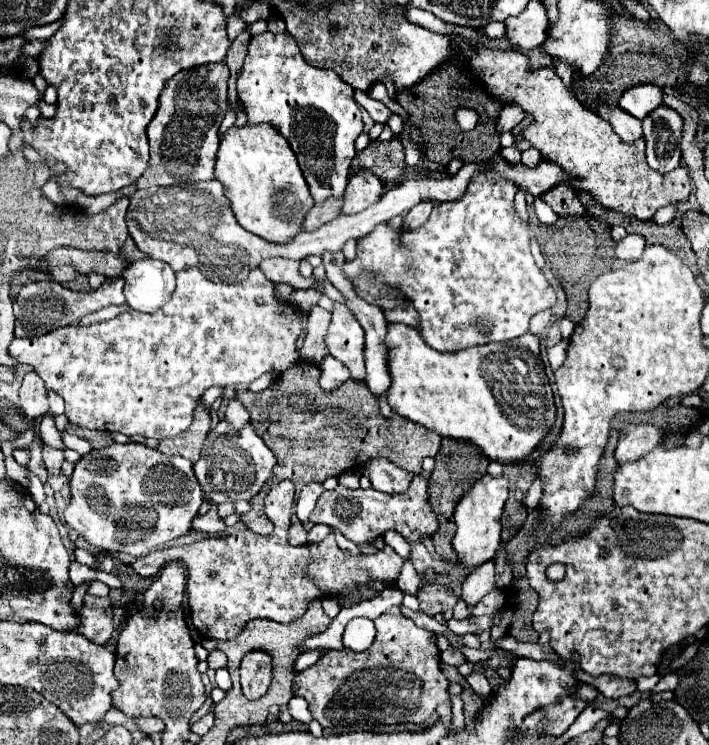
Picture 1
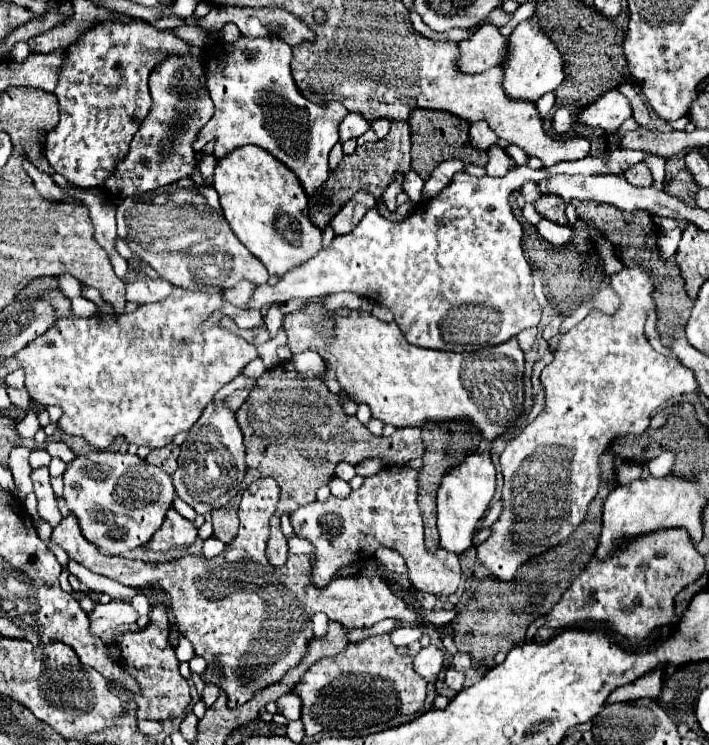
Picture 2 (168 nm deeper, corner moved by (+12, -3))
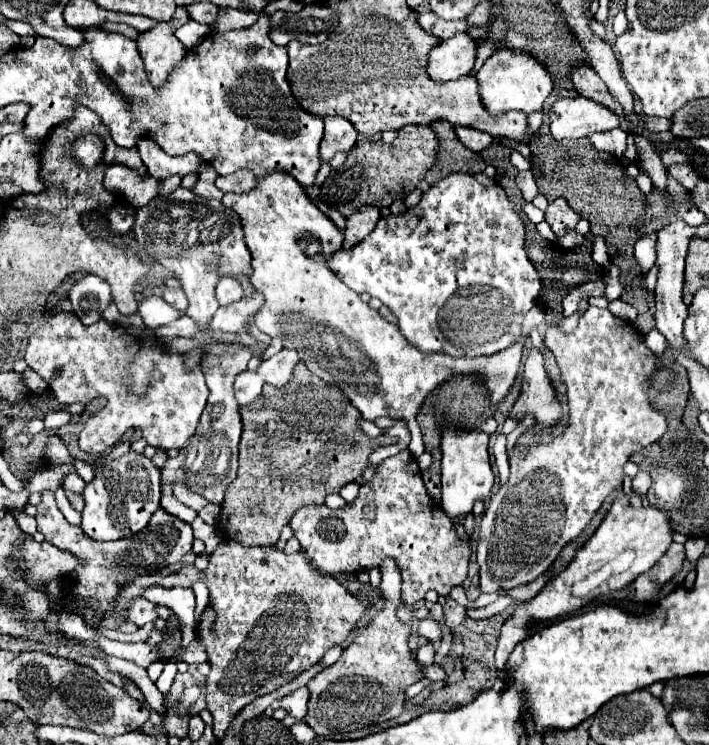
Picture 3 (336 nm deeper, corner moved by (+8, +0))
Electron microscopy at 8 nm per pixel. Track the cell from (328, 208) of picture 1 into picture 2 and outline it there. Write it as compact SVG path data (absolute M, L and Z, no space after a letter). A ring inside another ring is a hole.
M394 120L386 138L382 138L378 142L366 142L366 144L358 146L354 150L354 154L344 156L342 162L338 164L338 168L330 172L328 182L324 182L324 186L320 190L316 190L316 192L326 192L326 196L332 196L332 198L324 200L322 206L318 206L316 200L310 200L312 222L316 226L324 228L336 216L336 212L342 210L342 206L346 202L350 202L350 198L360 190L372 194L374 198L382 198L382 192L388 188L390 182L394 180L394 176L408 172L410 162L412 162L410 148L412 148L412 144L410 144L410 126L406 122Z

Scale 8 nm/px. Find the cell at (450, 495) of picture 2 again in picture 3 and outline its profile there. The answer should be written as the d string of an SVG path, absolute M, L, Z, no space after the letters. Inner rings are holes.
M444 425L442 433L442 511L452 521L464 521L476 501L486 501L494 485L494 473L488 457L488 435L480 429L458 433Z

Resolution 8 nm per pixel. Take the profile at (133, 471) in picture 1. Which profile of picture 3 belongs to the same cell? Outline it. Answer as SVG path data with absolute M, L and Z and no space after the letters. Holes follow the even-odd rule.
M128 451L120 459L106 465L94 465L94 479L86 483L82 497L86 501L82 509L82 529L94 541L116 541L140 533L162 499L162 475L160 469L142 453Z

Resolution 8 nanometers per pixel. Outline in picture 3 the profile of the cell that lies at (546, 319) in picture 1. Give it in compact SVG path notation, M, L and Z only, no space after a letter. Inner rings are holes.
M530 349L524 361L524 385L522 395L512 407L510 415L524 417L526 413L532 413L536 417L536 427L530 429L530 433L538 433L544 427L554 427L560 421L560 405L554 395L554 387L550 385L550 379L544 369L542 353L538 349Z

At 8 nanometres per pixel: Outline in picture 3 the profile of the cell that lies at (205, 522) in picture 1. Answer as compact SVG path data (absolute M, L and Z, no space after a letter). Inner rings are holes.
M48 489L42 491L36 521L38 521L38 531L44 533L46 541L50 541L56 547L60 547L64 551L70 551L70 553L74 553L76 557L82 559L84 567L76 569L78 579L76 579L76 583L68 585L68 595L76 597L76 599L82 599L82 601L86 601L86 599L96 599L98 601L98 605L90 605L92 611L88 611L84 615L86 623L90 623L90 625L96 625L98 617L104 617L106 613L112 611L112 605L114 605L114 599L118 595L120 585L132 581L138 575L138 569L154 571L154 569L166 567L166 565L174 565L192 549L192 541L194 541L190 523L170 515L164 509L158 509L152 515L152 519L150 519L150 523L144 531L140 531L140 533L136 533L128 539L98 543L98 541L90 539L80 527L70 525L64 519L64 515L56 507L54 493L48 491Z

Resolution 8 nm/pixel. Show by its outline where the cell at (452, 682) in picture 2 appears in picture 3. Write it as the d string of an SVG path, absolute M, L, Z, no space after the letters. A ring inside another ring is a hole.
M428 665L428 667L422 667L422 671L424 671L424 677L428 677L430 681L446 681L448 679L446 671L440 665Z

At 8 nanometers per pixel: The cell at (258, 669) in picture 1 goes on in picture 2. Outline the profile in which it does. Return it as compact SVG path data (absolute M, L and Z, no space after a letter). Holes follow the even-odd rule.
M260 478L256 482L252 482L242 498L240 498L240 506L238 506L238 514L240 514L240 534L236 538L236 542L228 544L226 550L208 560L204 556L198 554L186 554L180 560L172 560L166 564L146 564L140 560L126 560L126 558L118 558L118 556L102 556L98 552L96 546L92 546L82 534L80 534L80 526L74 514L66 516L60 526L54 528L52 532L52 544L62 546L62 550L70 556L70 560L76 560L78 564L86 566L88 570L108 576L112 580L118 580L126 586L134 586L134 588L148 588L148 586L156 586L164 592L168 592L170 598L170 606L174 612L174 620L176 626L182 634L188 636L188 640L194 646L194 654L202 656L206 660L206 670L202 674L202 680L206 684L216 684L228 698L228 706L230 708L238 708L242 704L246 704L258 690L276 684L284 678L284 674L292 668L296 668L300 664L300 660L306 654L306 648L312 640L312 616L316 612L324 612L332 622L342 624L346 630L366 630L372 628L376 622L386 620L386 618L394 618L394 620L406 620L412 623L433 624L441 628L448 624L454 616L457 615L456 610L425 610L412 609L406 606L406 602L402 598L398 598L390 586L378 578L378 574L374 572L374 576L354 576L354 578L342 578L336 576L326 588L316 588L312 586L310 578L308 578L308 570L310 570L310 560L308 556L290 556L288 562L280 568L274 568L268 564L266 560L266 542L268 542L268 534L270 534L270 516L276 510L278 504L278 496L280 496L280 488L276 484L274 478Z

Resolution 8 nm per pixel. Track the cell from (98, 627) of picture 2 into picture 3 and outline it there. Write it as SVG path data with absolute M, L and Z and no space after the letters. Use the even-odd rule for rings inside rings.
M142 597L132 599L130 605L128 605L128 609L124 611L124 619L136 623L138 627L146 625L148 621L154 621L156 617L158 617L158 615L156 615L156 611L154 611L154 605L152 605L150 601L142 599Z

